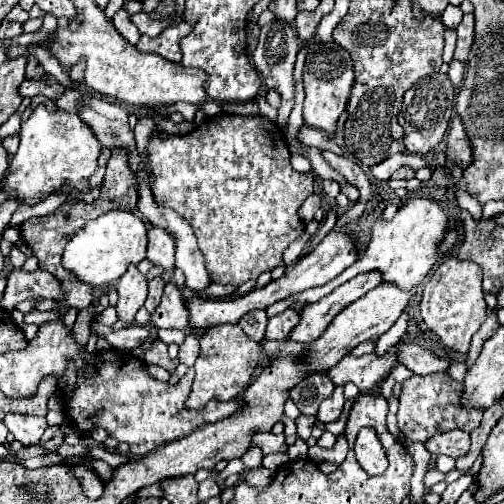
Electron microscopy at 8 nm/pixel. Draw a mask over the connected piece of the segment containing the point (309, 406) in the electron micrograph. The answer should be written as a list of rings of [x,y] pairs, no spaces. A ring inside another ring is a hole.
[[[315,374],[291,390],[291,400],[297,404],[301,414],[317,414],[319,404],[329,398],[333,390],[335,384],[329,382],[327,374]]]

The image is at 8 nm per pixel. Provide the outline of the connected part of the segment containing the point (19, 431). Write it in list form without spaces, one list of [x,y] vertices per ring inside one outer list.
[[[7,414],[3,418],[9,432],[19,440],[23,446],[37,444],[43,432],[47,430],[47,420],[43,416],[21,416],[21,414]]]

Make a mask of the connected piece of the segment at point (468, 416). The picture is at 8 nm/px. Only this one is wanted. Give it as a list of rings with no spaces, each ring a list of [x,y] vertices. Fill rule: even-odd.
[[[445,372],[429,374],[429,376],[411,376],[401,384],[401,396],[399,396],[399,412],[397,412],[397,424],[405,438],[425,442],[427,438],[449,432],[449,430],[463,430],[471,432],[481,424],[483,410],[479,408],[463,408],[459,404],[463,384],[455,382]]]

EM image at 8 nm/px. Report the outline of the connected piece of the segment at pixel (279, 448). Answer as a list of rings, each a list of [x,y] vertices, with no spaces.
[[[267,432],[267,434],[253,434],[253,444],[251,446],[257,446],[257,448],[261,448],[261,452],[263,452],[263,456],[265,454],[273,454],[273,452],[285,452],[287,450],[287,444],[285,444],[285,436],[281,434],[281,436],[275,436],[275,434],[271,434],[271,432]]]

